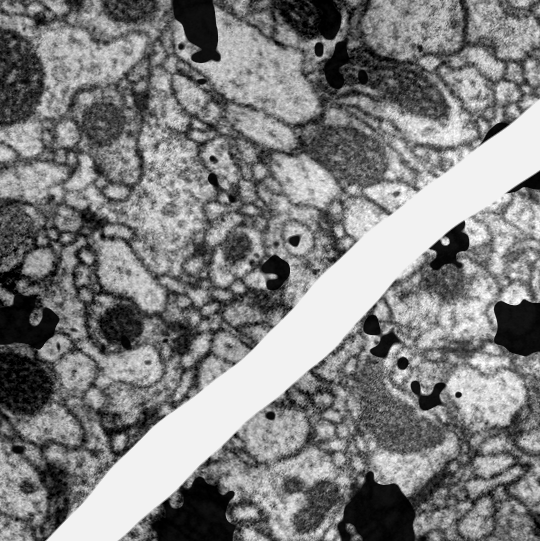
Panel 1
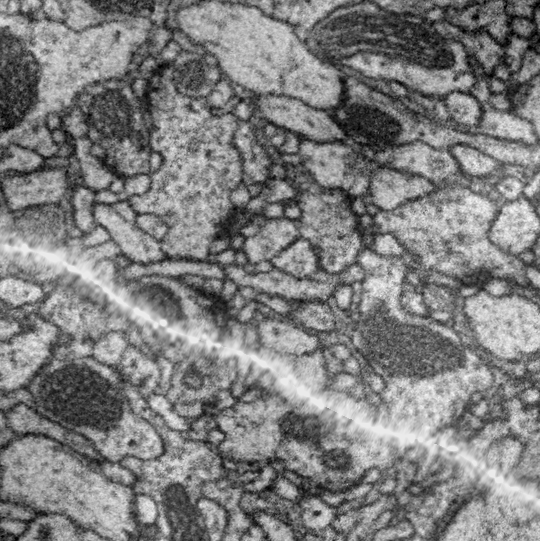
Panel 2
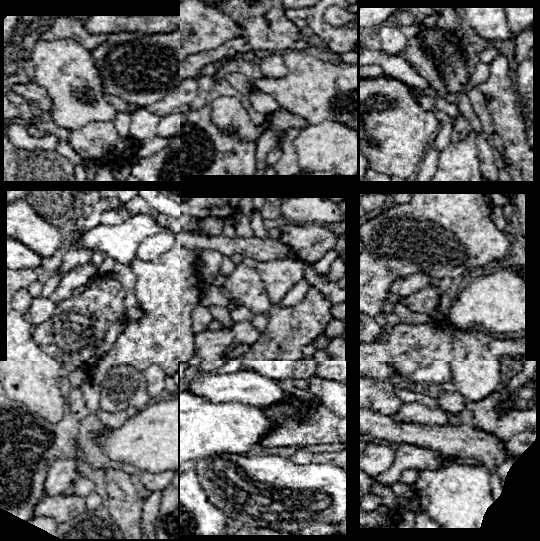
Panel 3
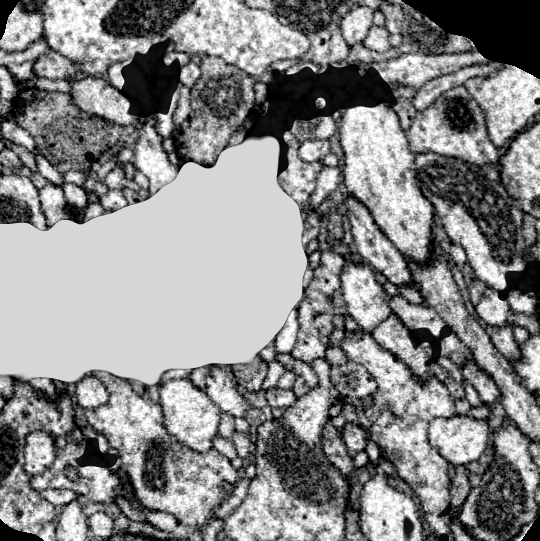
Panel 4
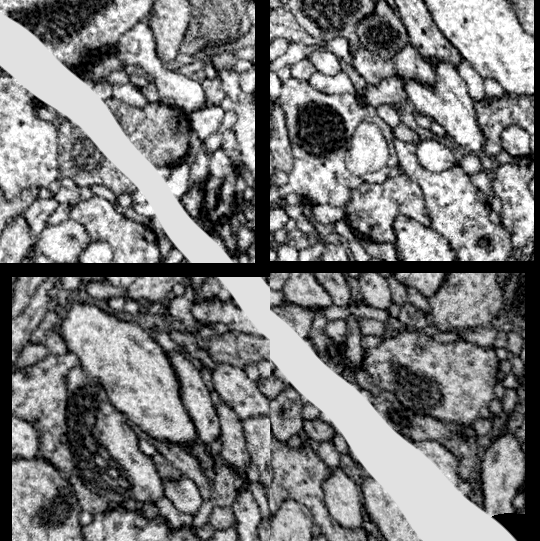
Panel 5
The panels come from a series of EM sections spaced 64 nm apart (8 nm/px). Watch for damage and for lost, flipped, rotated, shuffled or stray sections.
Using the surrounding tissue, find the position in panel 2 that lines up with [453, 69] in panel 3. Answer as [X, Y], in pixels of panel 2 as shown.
[383, 520]

